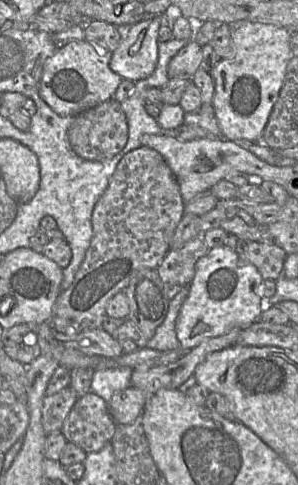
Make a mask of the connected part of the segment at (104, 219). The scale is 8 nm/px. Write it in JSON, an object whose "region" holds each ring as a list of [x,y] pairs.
{"region":[[[145,146],[125,154],[119,161],[107,189],[94,207],[93,235],[85,259],[72,284],[59,294],[48,322],[55,330],[67,334],[102,328],[109,301],[117,293],[124,292],[132,276],[140,269],[157,270],[170,249],[170,241],[183,215],[184,202],[180,187],[164,157]]]}

